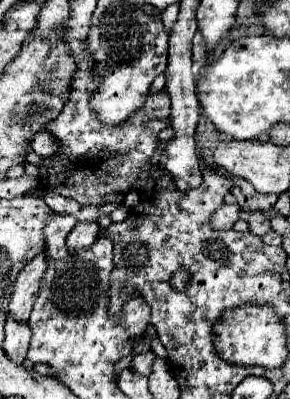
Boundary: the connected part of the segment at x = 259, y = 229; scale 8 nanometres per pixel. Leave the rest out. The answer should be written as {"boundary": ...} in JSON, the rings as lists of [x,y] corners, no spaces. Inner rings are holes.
{"boundary":[[[250,213],[248,223],[250,223],[250,231],[252,231],[254,235],[258,235],[258,237],[266,235],[266,233],[272,229],[272,227],[270,227],[270,221],[268,221],[268,217],[266,217],[264,213]]]}

